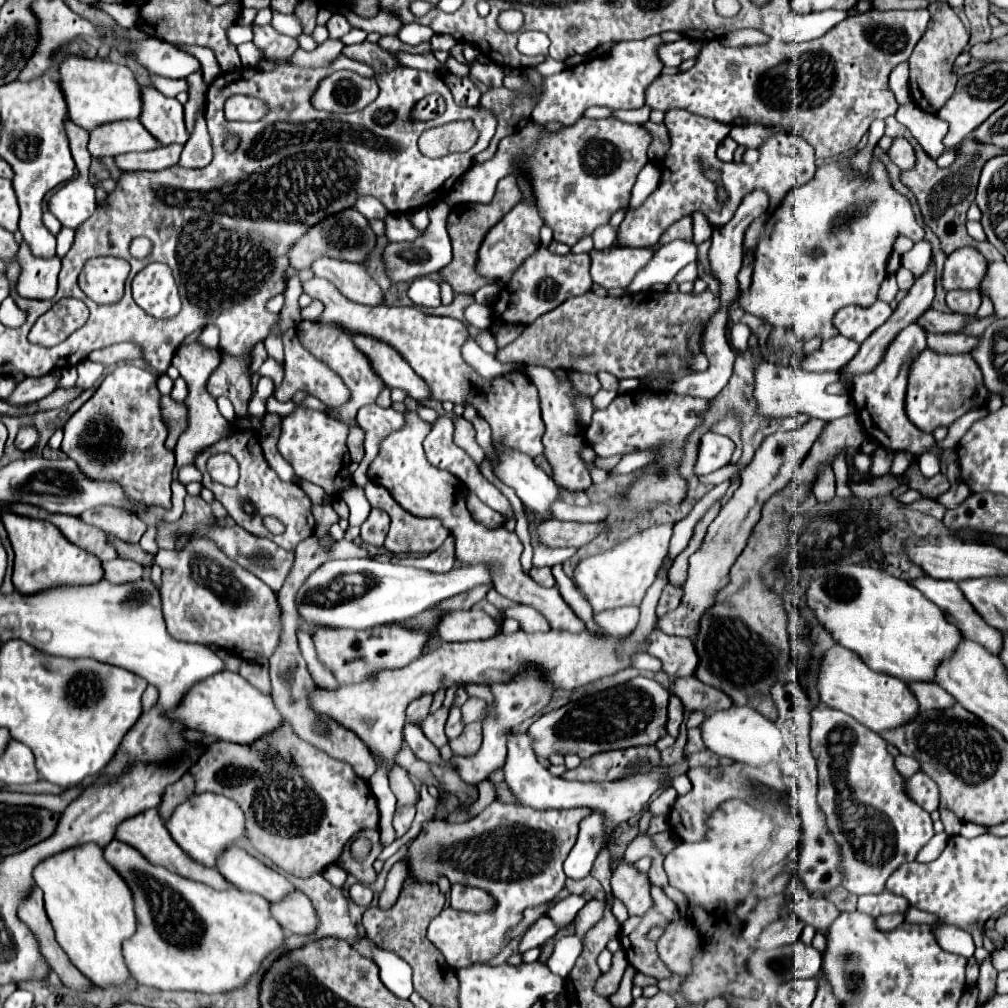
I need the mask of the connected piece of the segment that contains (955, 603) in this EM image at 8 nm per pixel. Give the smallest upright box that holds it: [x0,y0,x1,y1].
[911,578,1003,656]

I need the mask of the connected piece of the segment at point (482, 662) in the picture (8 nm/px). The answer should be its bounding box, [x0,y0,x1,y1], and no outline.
[307,630,629,774]

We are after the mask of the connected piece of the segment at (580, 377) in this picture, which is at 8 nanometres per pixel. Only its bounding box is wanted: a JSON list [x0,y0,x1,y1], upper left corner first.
[567,372,601,396]

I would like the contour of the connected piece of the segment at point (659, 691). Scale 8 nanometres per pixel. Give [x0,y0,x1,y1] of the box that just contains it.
[527,676,669,758]

